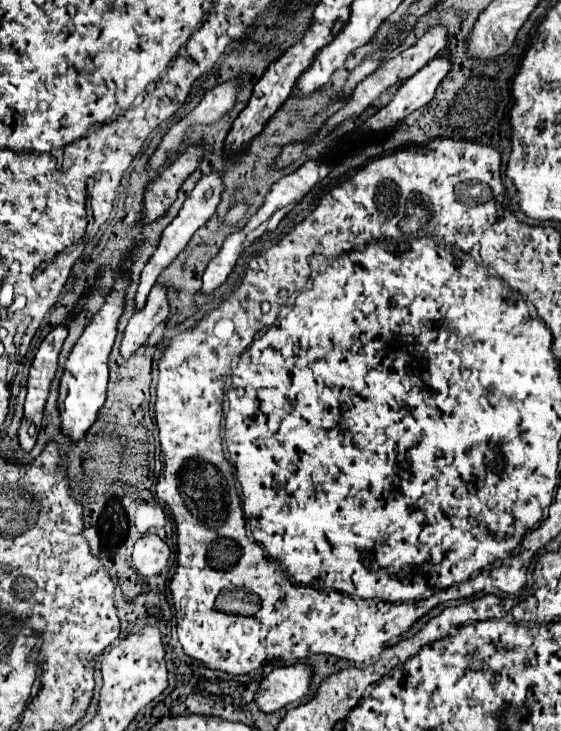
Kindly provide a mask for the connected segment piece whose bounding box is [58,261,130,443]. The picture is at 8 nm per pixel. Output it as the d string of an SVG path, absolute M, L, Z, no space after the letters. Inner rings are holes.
M130 261L124 263L120 277L116 277L112 293L108 293L104 307L92 317L88 327L84 329L82 337L76 341L60 381L60 395L58 395L58 411L60 411L60 431L72 441L78 443L86 437L88 429L98 419L98 413L106 401L106 383L108 383L108 355L116 337L118 317L122 315L124 293L128 289L126 271L130 269Z

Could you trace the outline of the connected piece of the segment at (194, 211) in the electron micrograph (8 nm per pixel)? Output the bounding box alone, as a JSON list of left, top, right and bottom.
[134,173,222,311]

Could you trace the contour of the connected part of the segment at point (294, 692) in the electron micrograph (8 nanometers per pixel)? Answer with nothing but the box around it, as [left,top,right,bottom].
[256,663,314,713]

